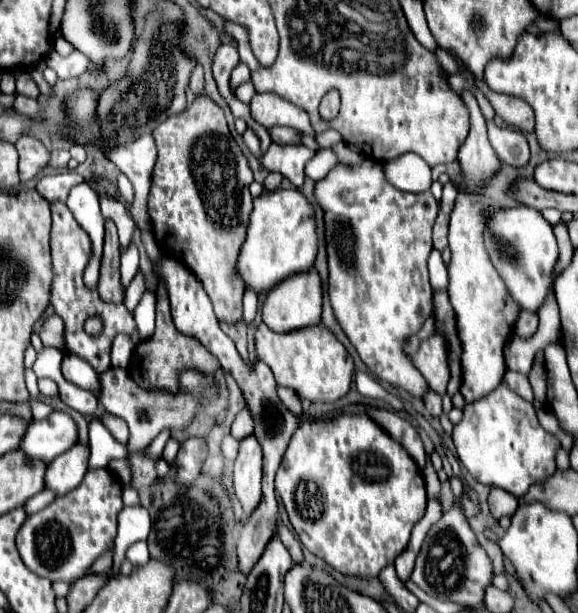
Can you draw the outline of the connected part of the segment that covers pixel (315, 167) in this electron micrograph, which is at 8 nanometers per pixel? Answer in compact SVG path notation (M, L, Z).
M323 149L323 151L317 151L317 155L307 163L305 175L311 177L313 181L319 181L327 177L327 173L337 165L339 165L337 155L331 149Z

